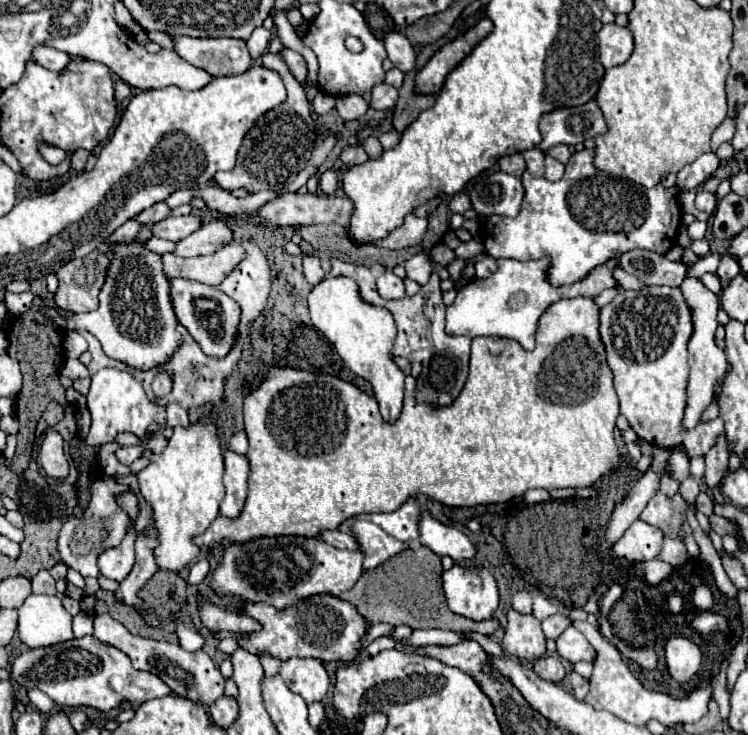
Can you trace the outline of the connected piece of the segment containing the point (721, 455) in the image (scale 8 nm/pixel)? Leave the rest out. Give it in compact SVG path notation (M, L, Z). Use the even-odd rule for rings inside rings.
M724 434L718 436L716 444L706 452L706 484L714 490L720 484L722 472L728 468L728 450Z

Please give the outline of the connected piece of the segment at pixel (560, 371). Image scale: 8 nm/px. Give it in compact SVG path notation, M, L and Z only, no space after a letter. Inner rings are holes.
M570 298L570 300L558 300L554 302L540 320L540 332L538 342L532 352L524 350L516 340L499 337L475 337L472 339L469 374L460 392L460 396L450 406L430 406L420 404L415 398L416 380L411 375L405 378L404 406L394 424L384 422L378 410L378 402L372 394L362 392L352 382L340 380L330 374L314 374L300 368L288 368L288 366L272 366L262 384L246 396L244 400L244 426L248 438L248 460L250 462L250 476L248 478L248 493L246 504L238 518L224 518L222 514L214 520L214 524L202 534L196 536L192 542L200 548L210 552L212 544L222 544L224 548L230 544L246 544L250 540L256 540L260 536L304 536L304 538L318 538L322 530L336 530L344 520L358 516L358 514L370 514L370 512L394 512L398 510L408 498L416 498L418 494L424 494L432 500L438 500L446 506L478 506L478 504L496 504L496 502L508 502L512 498L522 496L528 488L586 488L592 486L602 474L616 468L620 462L618 448L614 444L614 422L620 412L620 404L616 398L616 392L612 388L612 372L606 364L606 354L598 336L598 308L592 298ZM548 464L560 466L560 470L550 470Z

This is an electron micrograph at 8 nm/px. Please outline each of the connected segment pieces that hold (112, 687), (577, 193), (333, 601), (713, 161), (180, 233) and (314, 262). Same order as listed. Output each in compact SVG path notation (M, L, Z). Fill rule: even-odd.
M94 636L72 638L54 648L38 648L20 654L12 664L12 678L22 688L38 688L46 692L60 706L92 706L104 712L118 708L124 700L142 704L172 692L158 676L136 670L122 650L104 644Z
M594 150L574 152L570 162L566 164L564 178L558 182L550 182L546 178L534 178L530 172L524 172L522 184L526 196L520 214L516 218L490 216L484 222L482 238L484 238L486 254L490 254L492 258L514 258L514 260L538 260L548 254L552 258L548 280L554 286L574 284L586 278L594 268L634 248L666 254L676 244L678 226L682 222L682 210L678 204L680 190L676 186L664 188L662 184L648 190L632 180L610 176L594 166L594 156L596 156Z
M330 594L310 596L282 610L262 602L246 602L244 614L260 622L262 628L248 632L246 638L236 636L240 648L252 654L268 654L282 662L290 658L318 658L322 662L332 662L332 660L352 662L354 658L360 656L360 650L364 648L362 638L372 628L372 624L356 610L354 604Z
M714 152L702 154L700 158L696 158L692 164L686 164L680 172L678 172L678 188L680 190L692 190L698 188L702 182L706 182L718 168L720 160Z
M180 216L180 218L164 218L152 226L152 234L156 238L166 238L172 242L178 242L192 234L194 230L200 228L200 218L198 216Z
M304 256L304 276L312 286L316 286L322 280L324 270L320 268L320 260L316 256Z

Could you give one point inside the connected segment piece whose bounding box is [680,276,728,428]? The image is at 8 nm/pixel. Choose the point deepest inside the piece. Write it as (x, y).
(708, 362)

